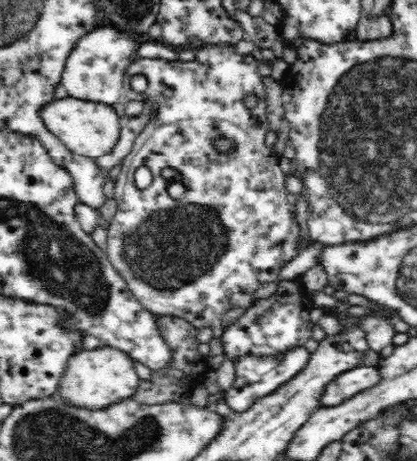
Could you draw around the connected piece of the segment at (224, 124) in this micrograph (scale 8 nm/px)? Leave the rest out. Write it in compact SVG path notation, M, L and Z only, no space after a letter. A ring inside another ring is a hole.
M204 42L196 48L190 48L194 51L192 60L168 60L140 58L132 62L129 70L126 72L124 80L124 101L129 99L142 100L146 94L151 98L156 98L159 102L159 110L155 122L152 122L144 128L136 137L132 150L121 160L121 174L114 182L114 199L118 201L118 210L112 215L108 221L107 242L104 248L105 253L114 267L120 271L120 275L128 283L128 287L132 289L132 293L138 297L140 303L143 304L145 312L152 314L166 314L188 321L196 329L210 328L215 337L222 334L222 318L226 312L236 310L236 308L248 308L253 305L256 300L256 290L264 284L276 282L280 278L280 272L286 264L290 264L294 258L298 258L302 252L308 250L311 240L302 233L300 223L298 223L295 210L291 208L288 202L288 190L284 185L284 174L278 165L279 157L273 153L273 149L264 144L264 136L270 130L267 117L266 106L263 100L262 76L257 70L257 55L240 54L237 50L237 44L233 42ZM134 76L144 76L146 78L146 88L144 93L136 96L131 92L132 86L130 80ZM248 98L254 98L254 104L248 106ZM218 140L227 140L229 144L233 144L231 149L220 149L216 142ZM140 166L147 166L152 173L152 184L145 189L138 189L135 185L134 172ZM164 166L174 166L180 173L178 180L185 186L184 198L176 200L168 195L166 182L160 178L160 168Z

